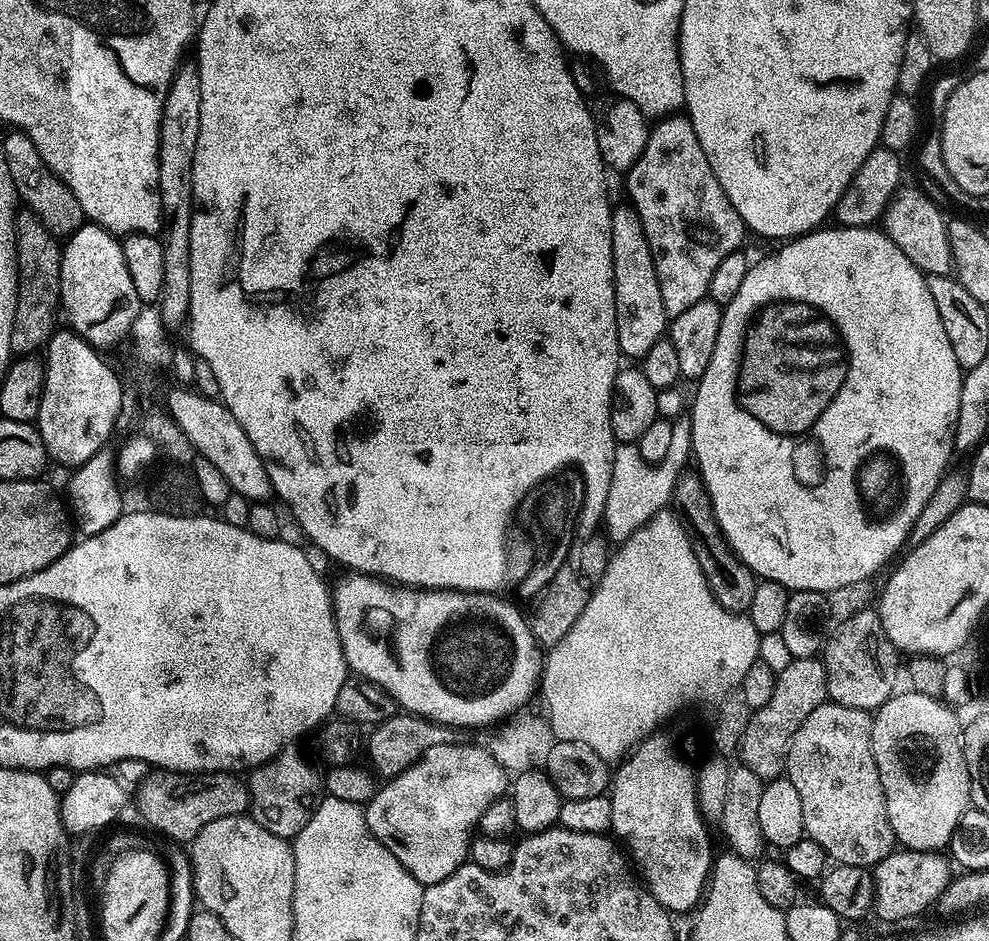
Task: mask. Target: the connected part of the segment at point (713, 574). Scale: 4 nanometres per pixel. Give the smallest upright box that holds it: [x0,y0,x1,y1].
[671,470,758,613]

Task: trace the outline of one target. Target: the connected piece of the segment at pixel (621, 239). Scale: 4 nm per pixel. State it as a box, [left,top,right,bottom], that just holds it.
[612,206,670,358]

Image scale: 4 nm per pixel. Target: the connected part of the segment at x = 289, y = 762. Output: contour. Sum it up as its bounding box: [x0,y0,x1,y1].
[247,746,322,838]

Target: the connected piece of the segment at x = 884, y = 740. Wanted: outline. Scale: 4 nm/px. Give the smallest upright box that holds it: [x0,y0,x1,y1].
[872,690,972,852]

